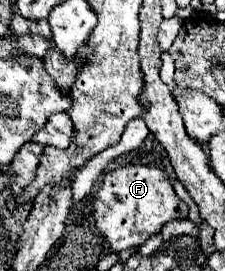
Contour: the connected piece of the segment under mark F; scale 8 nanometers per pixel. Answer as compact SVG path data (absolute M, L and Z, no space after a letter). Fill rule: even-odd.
M130 165L106 173L94 207L96 229L110 243L114 253L142 245L146 239L160 233L168 221L188 217L188 205L178 199L168 175L146 165Z

